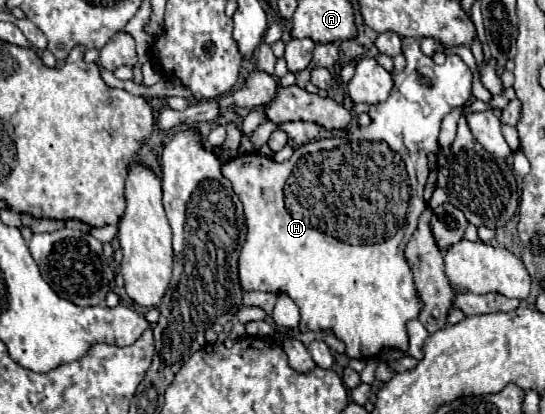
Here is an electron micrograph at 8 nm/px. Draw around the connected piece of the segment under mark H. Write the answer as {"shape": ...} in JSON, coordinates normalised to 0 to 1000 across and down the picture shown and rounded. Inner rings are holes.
{"shape":[[[738,92],[738,130],[745,135],[745,164],[738,174],[723,174],[723,213],[716,222],[716,232],[697,246],[697,251],[683,251],[679,256],[679,285],[683,295],[672,309],[650,309],[642,319],[628,319],[628,329],[609,329],[609,333],[587,333],[587,338],[572,338],[565,348],[554,348],[550,357],[539,362],[539,377],[525,391],[506,391],[495,377],[481,377],[473,367],[462,372],[440,372],[418,391],[407,396],[407,420],[426,440],[426,454],[433,464],[433,473],[444,483],[448,493],[448,517],[455,531],[455,565],[451,565],[451,585],[440,604],[440,623],[437,623],[437,667],[440,667],[440,696],[448,705],[499,705],[499,710],[525,710],[532,715],[543,739],[550,744],[550,797],[572,797],[572,802],[587,802],[587,797],[609,797],[617,807],[617,816],[624,816],[635,831],[635,855],[642,865],[657,865],[657,870],[679,870],[686,860],[697,860],[705,845],[716,841],[730,841],[730,845],[745,845],[749,841],[749,807],[745,807],[745,778],[756,768],[767,768],[767,754],[774,744],[767,715],[763,715],[763,696],[760,696],[760,676],[756,676],[756,657],[741,628],[741,589],[752,580],[756,560],[763,556],[767,541],[767,522],[782,507],[785,483],[800,454],[800,415],[804,415],[804,319],[807,319],[807,295],[811,285],[829,271],[833,261],[855,256],[862,232],[866,232],[866,174],[862,164],[844,145],[844,135],[822,135],[815,159],[804,159],[793,140],[778,135],[771,126],[771,106],[763,92]]]}

